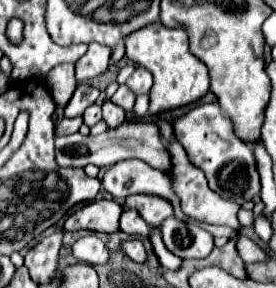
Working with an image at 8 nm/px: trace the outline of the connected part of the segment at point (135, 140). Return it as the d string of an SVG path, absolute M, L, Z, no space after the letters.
M125 120L117 128L109 128L103 134L97 136L83 136L83 134L71 134L71 136L61 136L55 140L55 160L63 168L85 168L87 164L95 164L99 168L117 164L121 160L129 158L139 158L147 162L149 166L163 170L169 168L171 158L167 154L165 144L161 142L159 128L155 124L147 124L147 120Z

